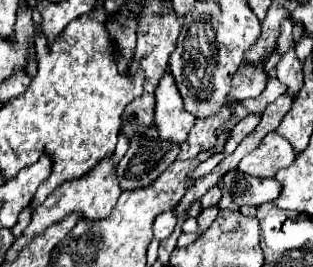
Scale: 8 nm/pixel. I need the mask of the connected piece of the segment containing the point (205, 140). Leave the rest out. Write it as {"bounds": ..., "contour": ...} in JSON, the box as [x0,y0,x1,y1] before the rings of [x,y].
{"bounds":[177,106,231,160],"contour":[[[223,106],[219,114],[205,118],[205,120],[197,120],[193,130],[189,132],[189,138],[181,144],[181,152],[177,158],[189,160],[189,158],[195,158],[195,154],[203,150],[213,150],[217,142],[217,132],[223,126],[223,122],[227,122],[229,118],[231,118],[231,112],[227,106]]]}

